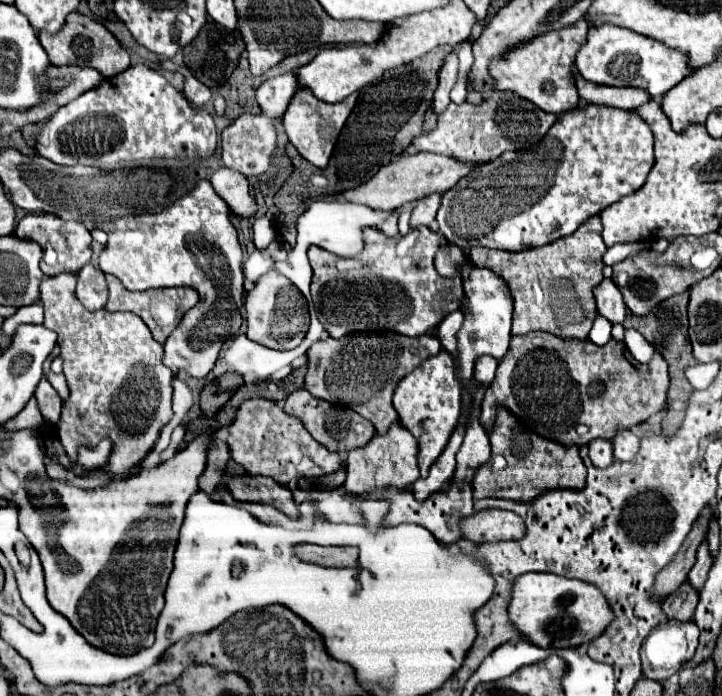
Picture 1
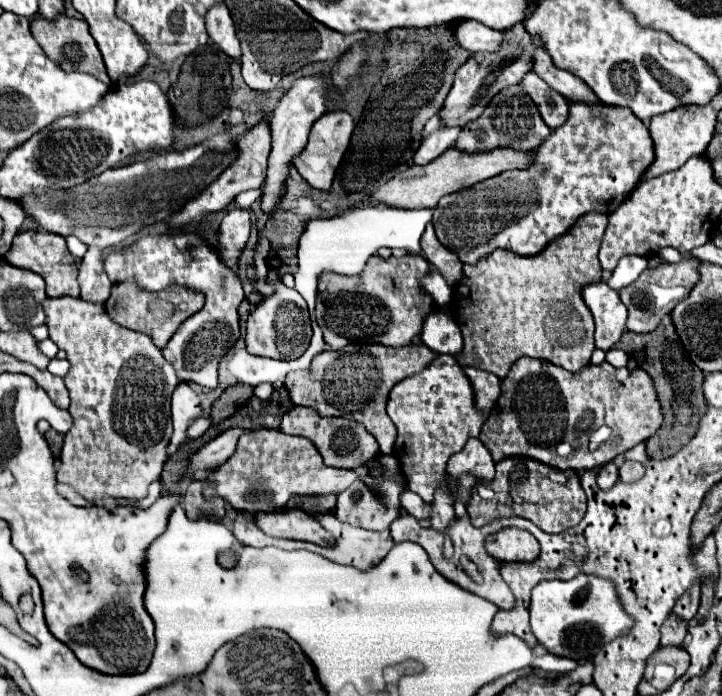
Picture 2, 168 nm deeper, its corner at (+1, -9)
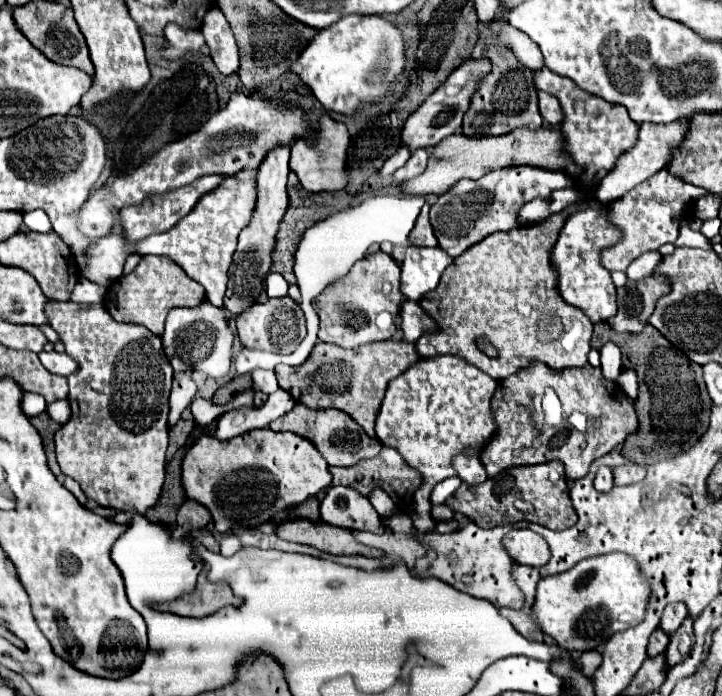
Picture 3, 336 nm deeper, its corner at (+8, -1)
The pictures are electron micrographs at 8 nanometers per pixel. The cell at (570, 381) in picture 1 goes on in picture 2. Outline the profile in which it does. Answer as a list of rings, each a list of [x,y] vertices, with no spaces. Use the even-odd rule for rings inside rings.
[[[523,356],[521,360],[517,360],[517,364],[513,364],[509,376],[501,380],[501,396],[495,402],[479,438],[491,450],[495,462],[501,462],[511,456],[523,456],[559,470],[571,468],[579,472],[579,470],[601,468],[607,462],[611,462],[615,456],[633,448],[635,444],[649,440],[659,430],[659,424],[661,424],[661,406],[657,402],[653,380],[643,369],[636,367],[629,370],[627,366],[617,369],[603,362],[599,366],[589,364],[581,372],[571,374],[545,360]],[[599,426],[609,426],[611,434],[607,442],[603,442],[595,452],[591,452],[587,448],[587,442],[593,430]]]

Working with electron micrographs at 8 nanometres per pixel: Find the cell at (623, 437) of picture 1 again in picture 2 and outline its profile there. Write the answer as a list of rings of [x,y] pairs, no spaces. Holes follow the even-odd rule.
[[[623,462],[619,468],[619,480],[621,482],[637,482],[639,478],[643,478],[645,468],[639,462]]]

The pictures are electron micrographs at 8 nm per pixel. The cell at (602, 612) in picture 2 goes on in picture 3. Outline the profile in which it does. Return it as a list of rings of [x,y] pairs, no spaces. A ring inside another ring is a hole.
[[[614,552],[586,558],[564,574],[542,578],[536,588],[532,618],[544,634],[560,644],[560,648],[586,652],[596,650],[614,634],[614,620],[616,632],[640,624],[648,598],[650,588],[636,568],[636,562],[622,552]]]

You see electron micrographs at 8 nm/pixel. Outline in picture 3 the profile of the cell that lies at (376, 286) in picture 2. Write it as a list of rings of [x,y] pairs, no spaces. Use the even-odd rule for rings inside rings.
[[[384,252],[370,254],[358,260],[342,280],[336,280],[336,284],[322,290],[316,298],[314,310],[320,316],[318,338],[342,348],[390,340],[400,326],[400,308],[404,302],[406,296],[400,292],[400,264]]]

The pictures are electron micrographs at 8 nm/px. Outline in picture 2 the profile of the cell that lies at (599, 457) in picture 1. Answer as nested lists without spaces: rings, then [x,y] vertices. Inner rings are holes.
[[[613,462],[605,464],[605,468],[599,468],[599,476],[597,476],[597,484],[601,490],[609,490],[615,486],[615,482],[619,480],[619,474],[617,474],[617,466]]]

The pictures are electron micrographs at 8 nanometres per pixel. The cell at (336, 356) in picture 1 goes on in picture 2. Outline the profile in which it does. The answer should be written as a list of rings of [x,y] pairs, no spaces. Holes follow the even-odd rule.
[[[363,344],[355,348],[345,348],[339,352],[321,352],[313,358],[311,368],[289,372],[285,378],[285,388],[295,406],[309,406],[319,412],[319,416],[339,416],[365,424],[375,436],[383,454],[393,452],[395,428],[385,412],[389,390],[403,378],[413,376],[427,368],[437,354],[425,344],[409,344],[401,348],[391,348],[383,344]]]

